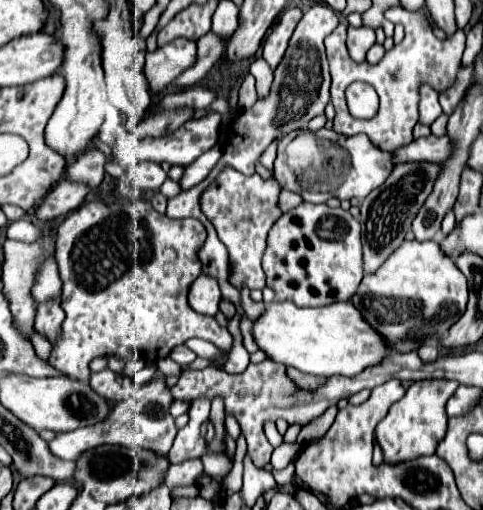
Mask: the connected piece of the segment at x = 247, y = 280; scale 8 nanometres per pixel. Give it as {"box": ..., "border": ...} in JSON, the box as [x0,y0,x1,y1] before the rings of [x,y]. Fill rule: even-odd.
{"box":[201,168,283,290],"border":[[[235,168],[223,170],[217,180],[203,192],[201,210],[215,226],[221,242],[229,250],[229,282],[231,286],[249,286],[249,290],[265,288],[265,274],[261,270],[261,256],[265,250],[265,238],[277,218],[283,214],[279,208],[281,186],[273,176],[261,178],[257,172],[251,176],[241,174]]]}

